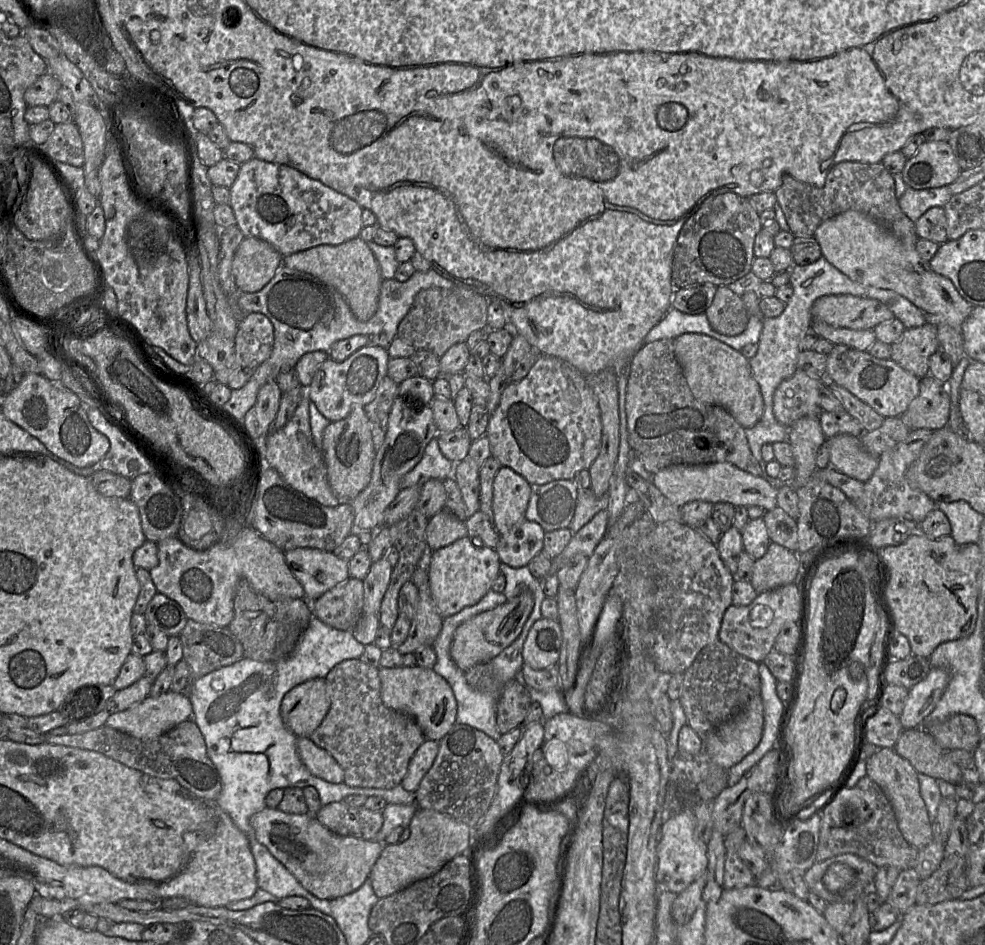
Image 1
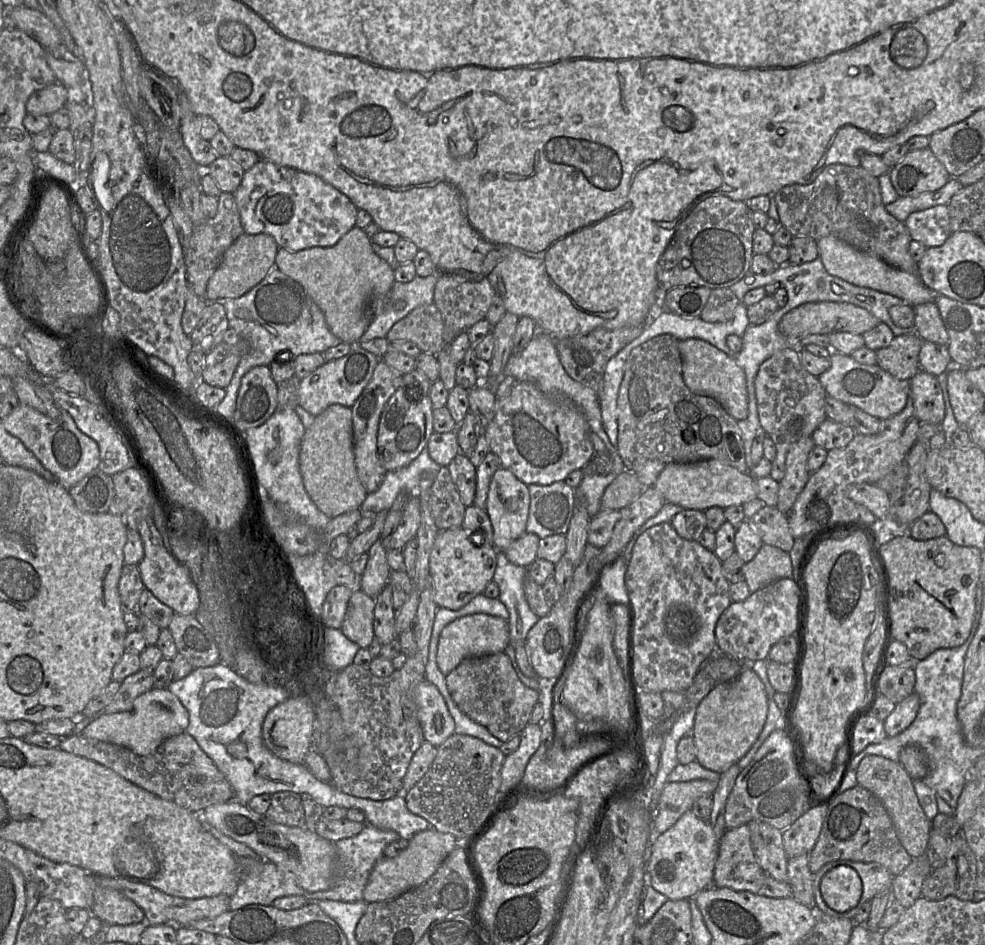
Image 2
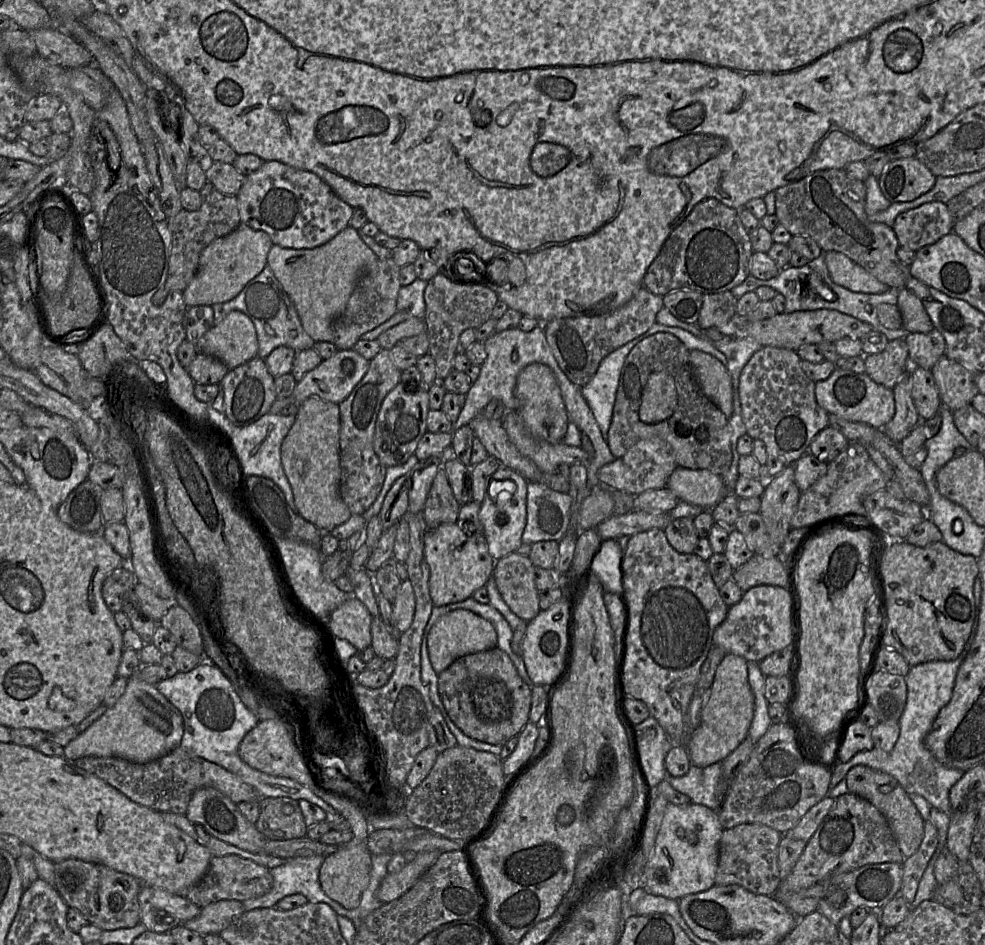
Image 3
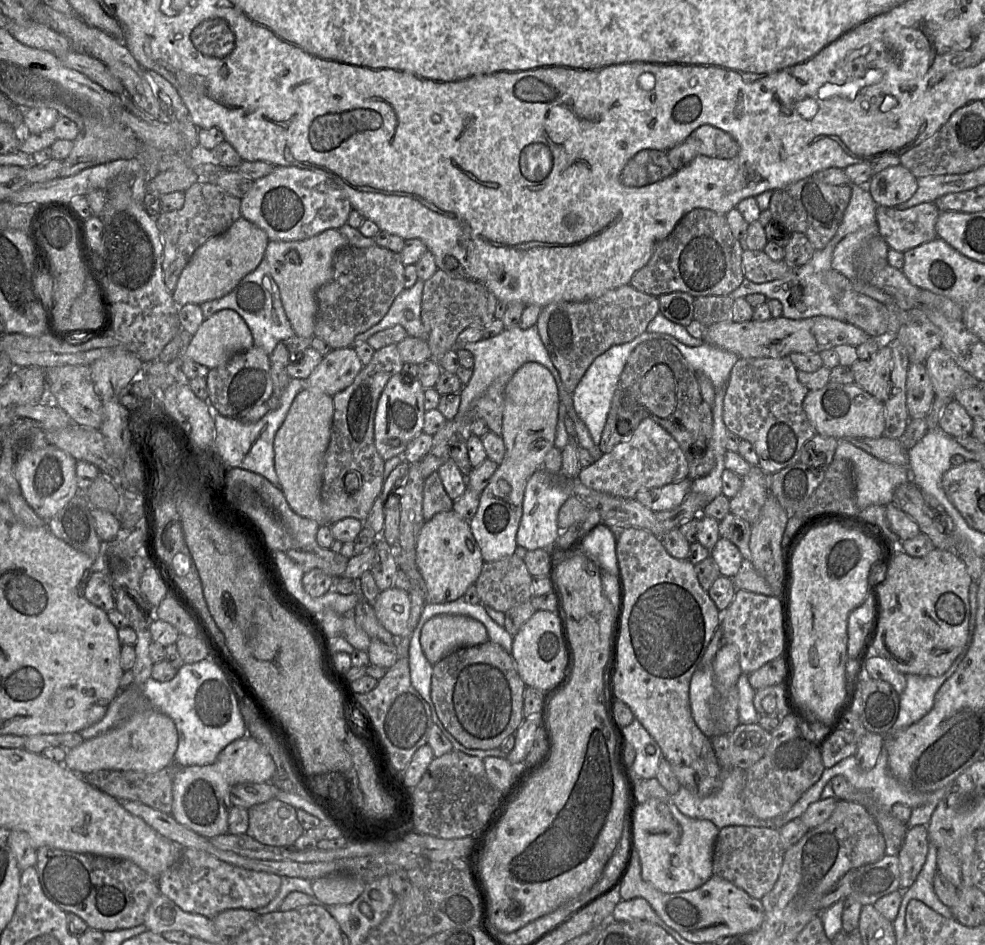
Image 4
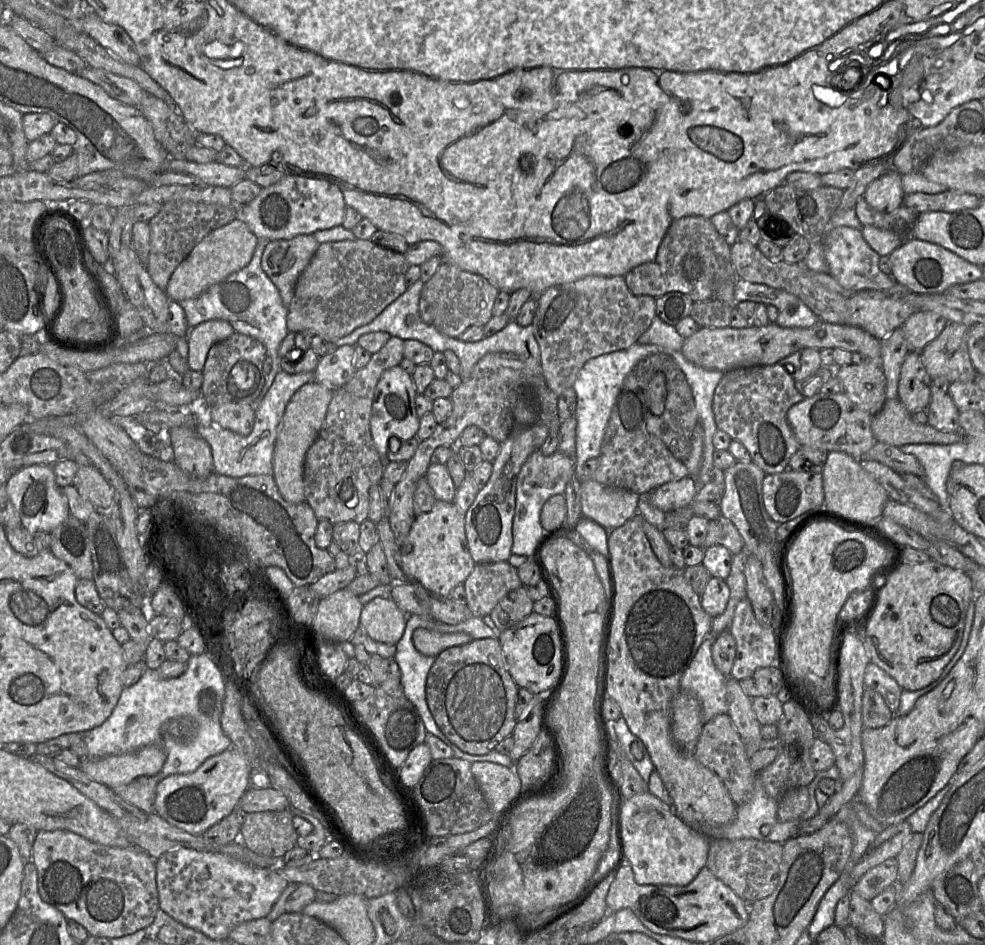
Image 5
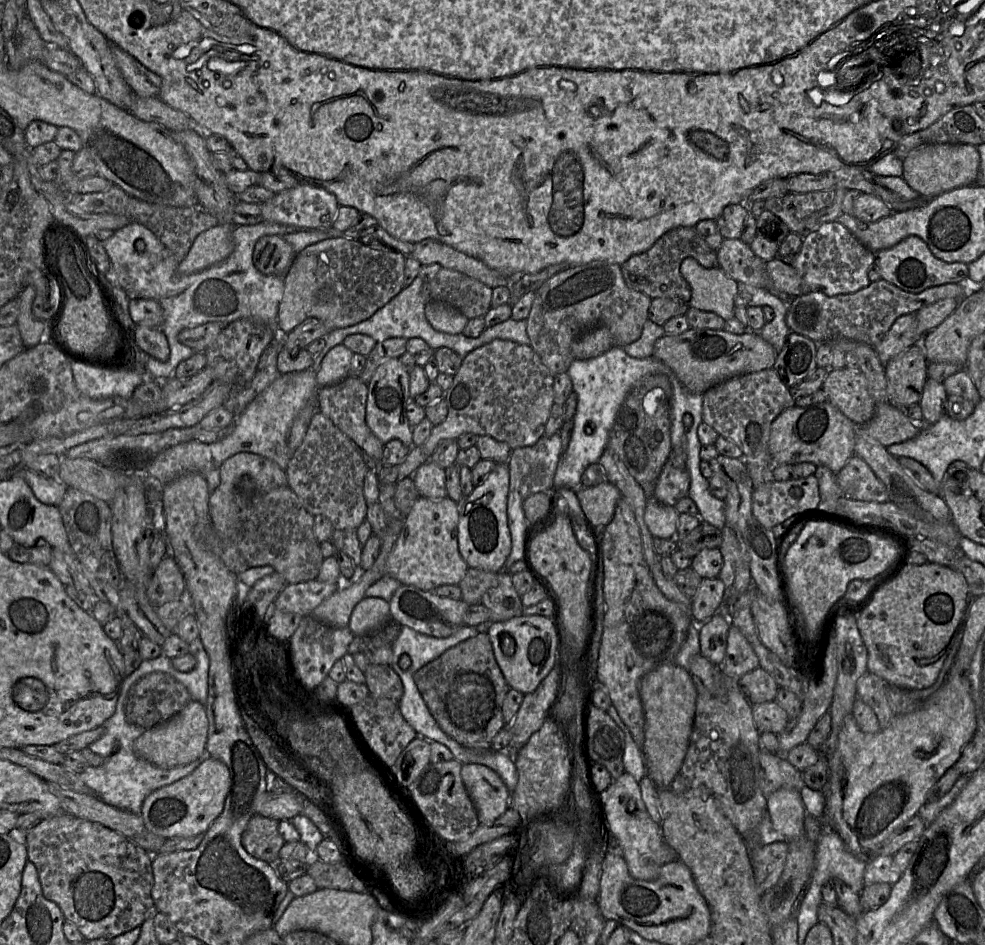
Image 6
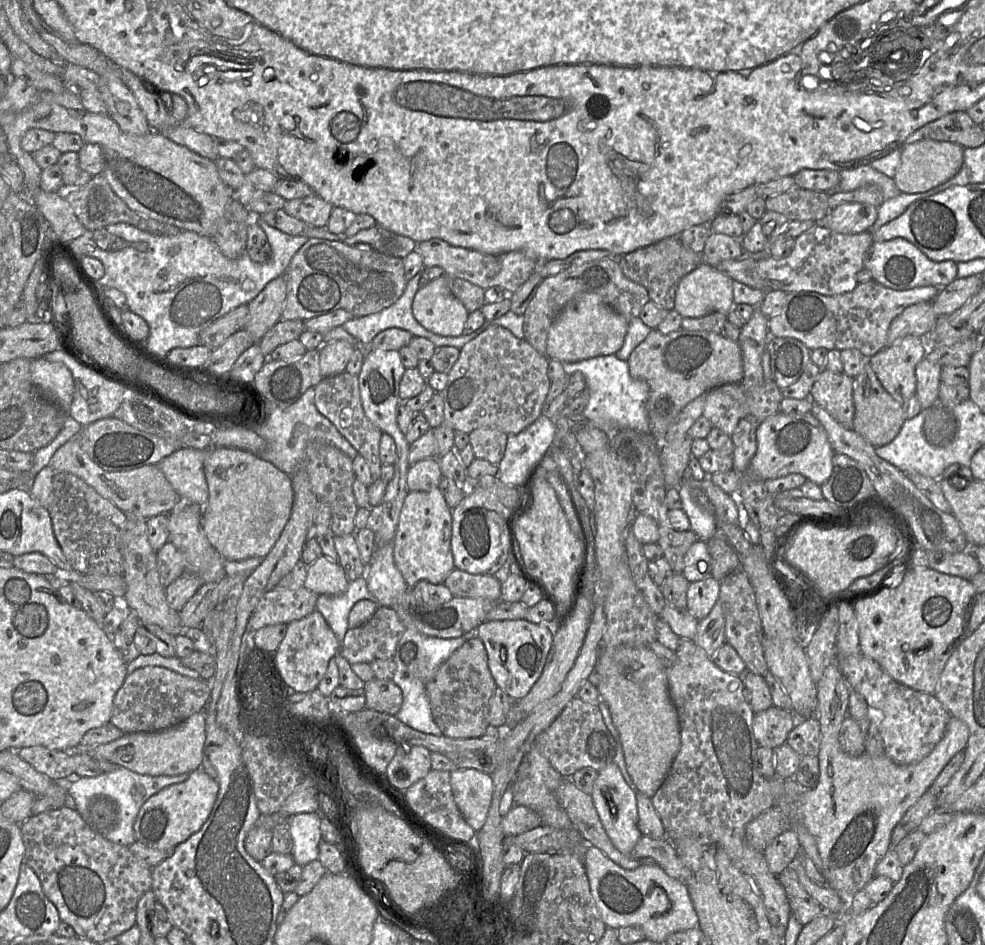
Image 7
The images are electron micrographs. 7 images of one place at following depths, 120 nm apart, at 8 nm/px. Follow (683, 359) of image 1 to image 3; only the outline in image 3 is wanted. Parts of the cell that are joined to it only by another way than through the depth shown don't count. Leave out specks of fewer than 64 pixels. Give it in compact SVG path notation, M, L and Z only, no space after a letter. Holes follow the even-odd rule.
M700 350L689 351L693 375L703 393L728 417L733 413L732 378L720 360Z

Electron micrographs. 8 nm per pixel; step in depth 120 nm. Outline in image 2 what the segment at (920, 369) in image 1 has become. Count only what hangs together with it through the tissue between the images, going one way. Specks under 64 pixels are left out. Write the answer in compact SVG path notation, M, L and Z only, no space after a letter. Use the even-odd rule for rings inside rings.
M916 333L897 335L887 347L876 351L876 364L895 378L910 381L920 370L919 353L923 341Z

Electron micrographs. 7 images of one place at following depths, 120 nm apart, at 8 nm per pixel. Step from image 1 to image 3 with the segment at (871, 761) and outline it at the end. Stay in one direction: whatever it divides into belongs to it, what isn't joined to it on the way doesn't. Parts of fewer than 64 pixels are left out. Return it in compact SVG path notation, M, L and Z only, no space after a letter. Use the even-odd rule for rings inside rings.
M865 765L852 767L845 776L845 781L848 792L872 803L886 818L903 856L912 856L922 842L925 821L899 782L889 774Z

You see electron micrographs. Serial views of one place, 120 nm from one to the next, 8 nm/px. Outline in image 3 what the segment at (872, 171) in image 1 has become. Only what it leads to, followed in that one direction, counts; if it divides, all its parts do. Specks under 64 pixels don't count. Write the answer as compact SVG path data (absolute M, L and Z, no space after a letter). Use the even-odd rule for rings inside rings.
M844 169L816 171L799 181L780 187L775 192L775 215L779 223L792 236L801 235L812 238L823 252L836 251L846 255L877 280L888 287L900 289L912 277L909 266L903 264L897 257L899 242L893 228L872 222L865 212L866 187L865 183L850 177Z

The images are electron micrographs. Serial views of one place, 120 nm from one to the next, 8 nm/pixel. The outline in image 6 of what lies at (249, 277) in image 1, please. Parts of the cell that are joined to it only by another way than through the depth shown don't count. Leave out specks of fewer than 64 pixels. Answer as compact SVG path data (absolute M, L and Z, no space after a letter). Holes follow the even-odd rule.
M218 225L199 234L187 256L180 262L182 275L200 272L225 260L234 250L232 231L234 225Z

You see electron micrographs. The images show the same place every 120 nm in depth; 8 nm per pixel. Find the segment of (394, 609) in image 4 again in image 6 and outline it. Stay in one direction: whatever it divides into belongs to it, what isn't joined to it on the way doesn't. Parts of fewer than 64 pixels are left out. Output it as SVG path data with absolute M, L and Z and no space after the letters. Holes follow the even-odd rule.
M364 597L353 609L348 628L355 636L375 633L392 620L389 602Z

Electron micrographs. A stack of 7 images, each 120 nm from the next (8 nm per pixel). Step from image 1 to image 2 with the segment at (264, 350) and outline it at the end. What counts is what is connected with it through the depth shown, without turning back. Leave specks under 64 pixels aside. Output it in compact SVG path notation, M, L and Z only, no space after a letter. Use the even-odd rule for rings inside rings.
M228 328L223 340L205 355L201 380L211 386L226 388L241 358L249 351L249 342Z

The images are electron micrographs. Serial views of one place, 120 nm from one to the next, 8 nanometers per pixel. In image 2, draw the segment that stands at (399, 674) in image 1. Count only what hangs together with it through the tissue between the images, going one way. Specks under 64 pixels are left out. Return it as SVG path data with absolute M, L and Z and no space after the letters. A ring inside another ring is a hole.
M422 680L414 689L417 714L425 741L440 746L455 733L455 723L446 702L435 685Z

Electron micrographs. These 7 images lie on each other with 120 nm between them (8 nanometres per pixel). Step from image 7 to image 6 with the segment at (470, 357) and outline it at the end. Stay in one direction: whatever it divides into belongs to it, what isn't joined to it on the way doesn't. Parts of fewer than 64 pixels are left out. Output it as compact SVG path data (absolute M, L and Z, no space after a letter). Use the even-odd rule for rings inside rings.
M495 339L468 353L453 376L451 386L444 391L448 412L446 419L433 426L428 439L421 445L427 457L430 457L438 444L445 439L457 440L461 435L473 433L478 436L490 436L505 442L513 450L534 445L545 433L545 426L555 402L553 389L554 376L542 363L539 355L530 345L510 340Z

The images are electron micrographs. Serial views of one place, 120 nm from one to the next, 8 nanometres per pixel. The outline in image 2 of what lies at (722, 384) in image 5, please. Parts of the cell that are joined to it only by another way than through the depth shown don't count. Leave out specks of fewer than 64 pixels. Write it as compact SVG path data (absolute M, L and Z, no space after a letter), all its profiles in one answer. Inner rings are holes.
M795 343L795 345L775 353L761 364L755 378L759 421L766 436L771 438L776 446L776 457L772 461L772 469L769 476L778 482L785 476L786 460L791 446L803 437L812 436L818 426L827 419L825 412L827 393L819 378L809 373L803 367L799 352L800 347Z

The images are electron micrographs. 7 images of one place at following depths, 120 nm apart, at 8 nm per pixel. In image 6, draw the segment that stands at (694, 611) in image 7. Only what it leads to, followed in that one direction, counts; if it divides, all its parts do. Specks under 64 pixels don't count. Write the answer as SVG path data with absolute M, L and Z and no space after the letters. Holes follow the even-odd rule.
M717 578L702 579L696 595L691 600L692 618L696 623L703 623L721 610L724 584Z

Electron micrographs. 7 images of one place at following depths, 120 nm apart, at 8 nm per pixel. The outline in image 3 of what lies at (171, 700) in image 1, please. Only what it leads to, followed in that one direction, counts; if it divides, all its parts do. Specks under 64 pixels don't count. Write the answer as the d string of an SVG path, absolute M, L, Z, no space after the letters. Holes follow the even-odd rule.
M135 671L128 678L125 691L117 702L63 747L63 757L69 761L87 756L118 757L146 764L179 747L183 731L183 717L180 711L157 690L155 685L143 681Z

